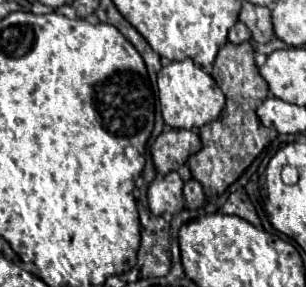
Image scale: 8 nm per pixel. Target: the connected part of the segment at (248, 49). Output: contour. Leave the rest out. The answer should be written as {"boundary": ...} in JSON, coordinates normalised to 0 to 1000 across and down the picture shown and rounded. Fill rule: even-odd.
{"boundary":[[[810,143],[784,150],[784,157],[739,150],[712,178],[712,192],[706,192],[693,268],[699,268],[699,282],[719,296],[719,310],[739,331],[739,373],[732,373],[719,411],[650,449],[660,516],[614,554],[614,582],[627,596],[627,624],[641,624],[660,645],[673,686],[686,686],[686,679],[725,679],[810,589],[810,575],[863,526],[863,512],[873,512],[895,477],[902,477],[902,460],[889,446],[863,443],[850,429],[850,415],[837,408],[843,366],[876,338],[876,289],[856,275],[843,233],[830,220],[830,171],[824,171],[824,157]]]}

